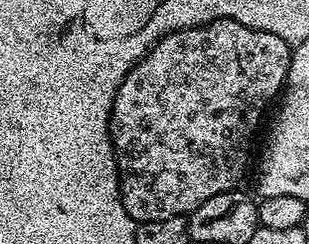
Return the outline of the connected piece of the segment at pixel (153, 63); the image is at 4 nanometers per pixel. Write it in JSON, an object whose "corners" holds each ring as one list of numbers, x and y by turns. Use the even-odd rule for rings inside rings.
{"corners":[[230,17,211,21,208,25,194,25,191,29,178,29,167,33,127,72,111,108,109,128,111,144,115,147,115,161,119,165,119,191,123,206,134,221,142,223,190,215,197,207,201,207,201,203,205,203,205,199,213,199,213,195,221,195,240,184,239,180,247,169,247,140,254,135,255,128,258,127,259,120,267,109,267,104,271,100,274,102,280,96,290,69,292,50,292,46,278,35,273,35,269,31,257,31,253,27,245,27]]}

